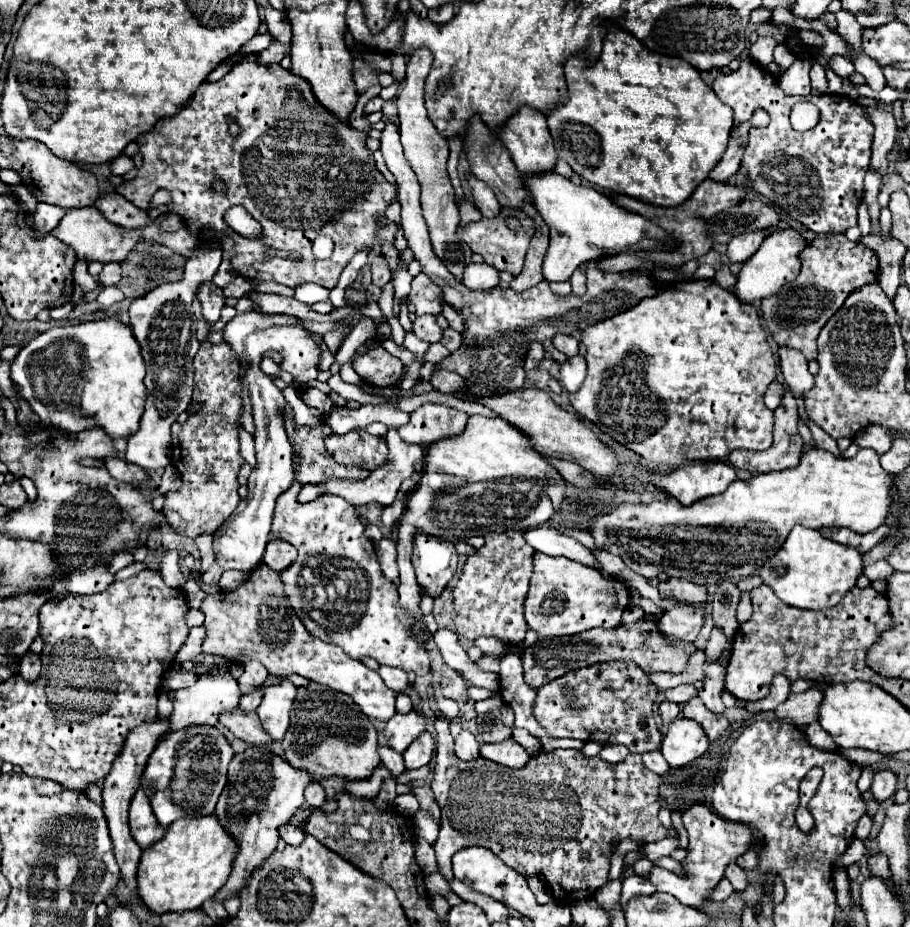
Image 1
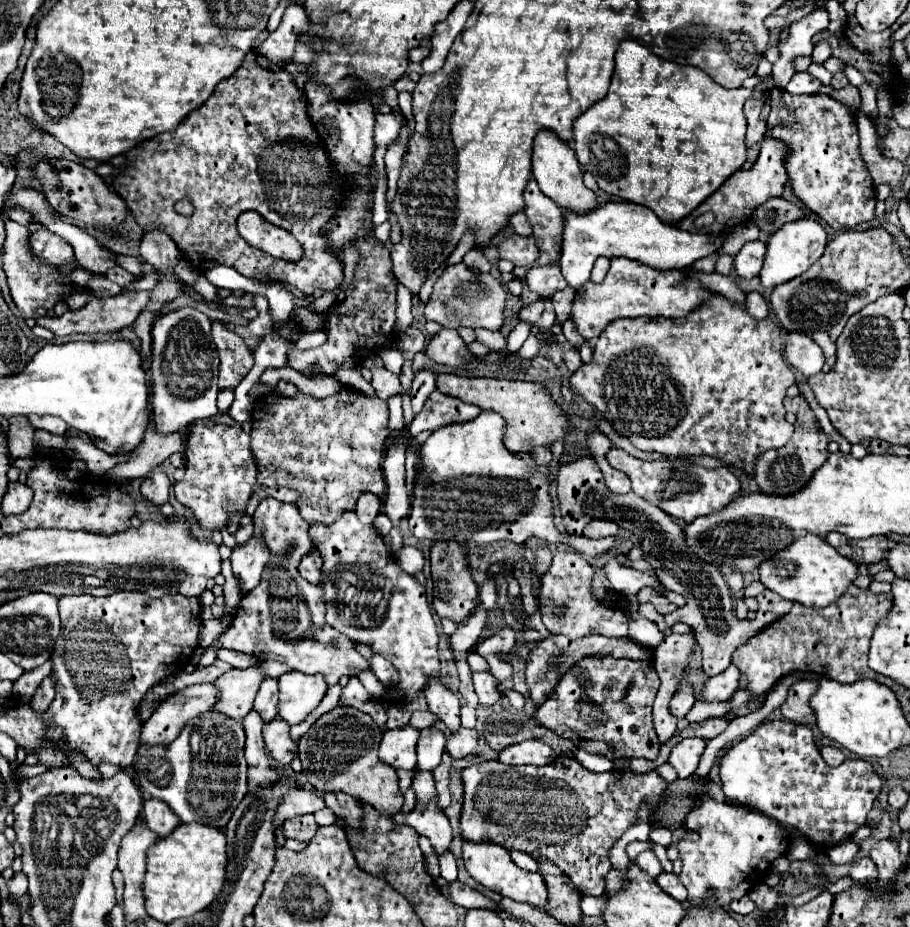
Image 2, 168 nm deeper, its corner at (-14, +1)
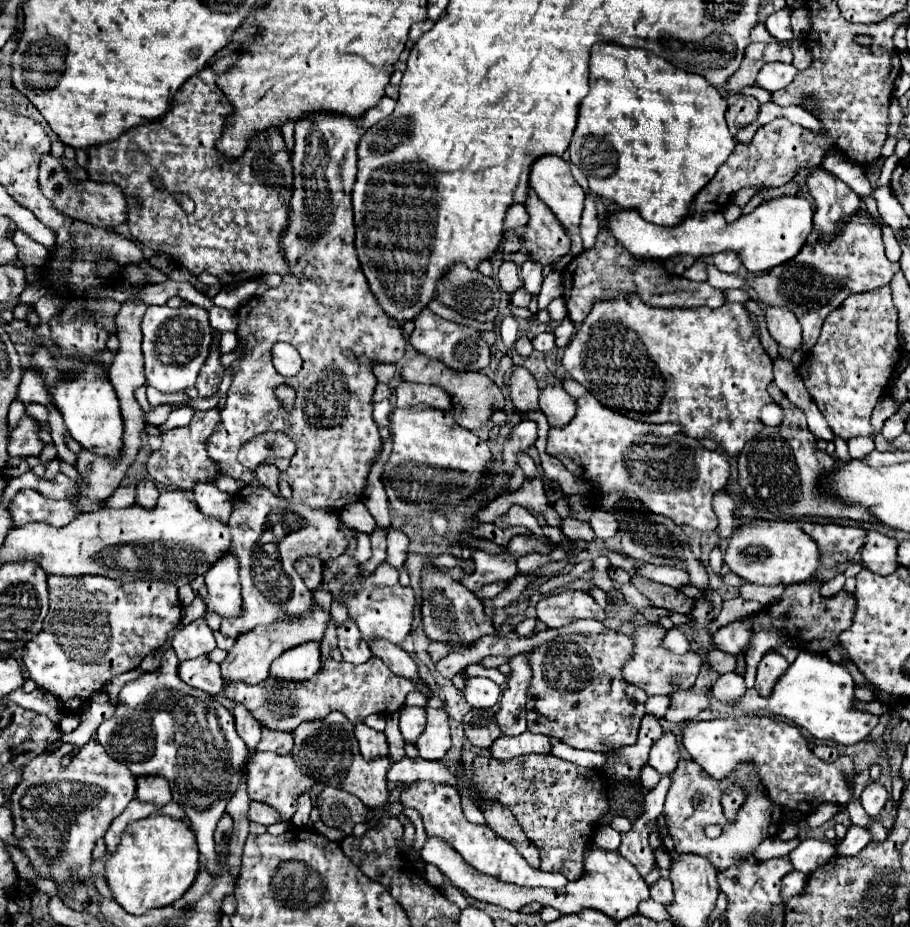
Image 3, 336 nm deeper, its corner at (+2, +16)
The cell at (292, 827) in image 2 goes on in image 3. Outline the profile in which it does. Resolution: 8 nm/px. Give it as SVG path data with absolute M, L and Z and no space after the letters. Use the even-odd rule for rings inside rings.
M252 802L246 816L248 816L250 822L258 822L258 824L264 824L264 826L280 822L280 818L276 816L276 810L272 810L268 804L260 804L260 802Z

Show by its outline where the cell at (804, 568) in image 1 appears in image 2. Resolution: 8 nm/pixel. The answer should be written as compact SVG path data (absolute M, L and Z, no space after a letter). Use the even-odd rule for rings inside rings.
M804 535L760 565L760 581L766 589L806 607L828 607L830 603L836 603L836 599L844 595L856 577L858 563L852 563L848 557L840 555L820 535Z

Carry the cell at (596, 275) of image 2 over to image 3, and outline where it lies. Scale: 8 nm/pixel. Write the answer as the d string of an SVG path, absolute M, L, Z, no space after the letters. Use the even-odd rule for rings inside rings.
M586 194L586 202L584 202L584 214L582 214L582 228L580 228L580 236L584 240L584 248L592 248L596 242L596 234L598 234L598 218L596 218L596 200Z

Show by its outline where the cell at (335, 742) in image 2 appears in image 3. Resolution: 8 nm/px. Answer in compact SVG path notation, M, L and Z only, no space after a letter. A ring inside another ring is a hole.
M340 712L328 714L320 722L304 722L294 730L294 748L292 758L298 762L304 774L314 778L316 782L332 788L346 790L358 796L368 808L386 810L388 790L386 790L386 772L388 772L388 758L376 758L366 762L358 750L358 742L354 738L354 724Z

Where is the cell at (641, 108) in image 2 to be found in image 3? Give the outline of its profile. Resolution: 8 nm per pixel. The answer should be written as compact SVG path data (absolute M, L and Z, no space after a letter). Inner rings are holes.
M598 42L598 44L594 44L590 48L590 92L580 104L578 126L574 130L574 136L572 136L572 142L570 142L570 148L568 148L570 160L588 178L588 186L590 186L592 194L606 196L606 198L614 200L624 210L636 210L644 220L648 220L652 224L676 226L688 216L688 210L690 210L690 204L692 204L694 196L714 178L714 174L720 168L720 164L726 162L726 158L732 154L732 150L736 146L732 134L728 132L728 126L726 126L726 120L724 120L724 112L726 112L726 100L718 94L718 88L708 84L702 76L678 70L670 62L666 62L664 58L652 54L650 50L626 48L626 46L618 46L618 44Z

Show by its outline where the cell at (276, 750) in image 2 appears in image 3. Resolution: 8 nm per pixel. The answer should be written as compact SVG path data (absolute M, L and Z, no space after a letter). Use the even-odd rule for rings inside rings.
M262 728L262 740L258 744L258 750L270 750L276 754L290 754L292 744L294 744L294 740L288 732L276 732L276 730Z

